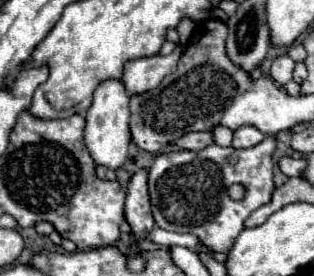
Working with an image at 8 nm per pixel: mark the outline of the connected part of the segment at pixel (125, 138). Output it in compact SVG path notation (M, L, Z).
M121 80L101 82L93 94L93 104L87 110L87 126L85 126L85 144L95 160L95 164L103 164L111 170L117 170L127 160L127 148L131 142L129 134L129 94Z

